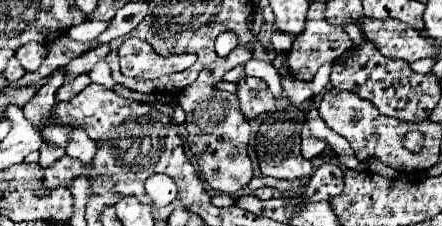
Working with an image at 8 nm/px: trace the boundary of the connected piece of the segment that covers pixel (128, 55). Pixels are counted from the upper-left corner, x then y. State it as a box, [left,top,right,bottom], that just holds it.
[118,39,198,79]

